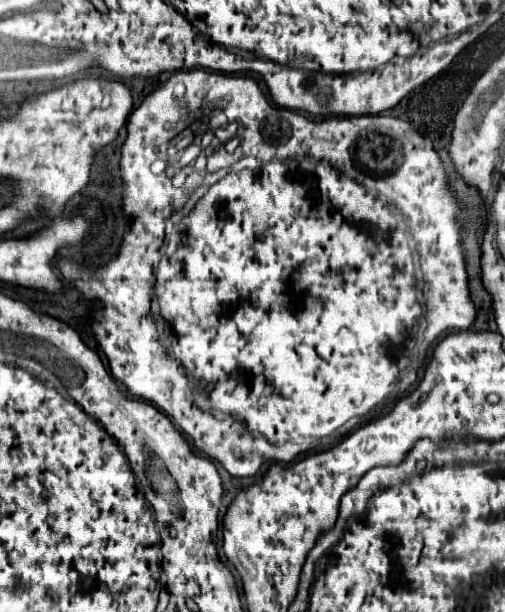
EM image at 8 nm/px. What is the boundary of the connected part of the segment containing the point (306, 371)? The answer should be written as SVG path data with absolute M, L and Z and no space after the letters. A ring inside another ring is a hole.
M192 69L192 70L190 70L190 71L177 71L177 72L175 72L175 75L173 75L173 77L171 77L171 79L169 79L169 81L167 81L167 83L165 83L165 85L163 85L163 87L159 87L159 89L157 89L157 91L153 91L153 93L151 93L151 95L149 95L149 97L145 97L145 101L143 101L143 103L141 103L141 105L139 105L139 107L137 107L137 109L135 109L135 111L133 111L133 113L131 113L131 117L129 117L129 127L127 127L127 139L125 139L125 143L123 143L123 149L121 149L121 175L123 175L123 181L125 181L125 187L127 187L127 189L125 189L125 193L123 193L123 209L125 209L125 213L127 213L127 215L129 215L129 217L133 217L133 225L131 225L131 229L129 229L129 231L127 231L127 233L125 233L125 237L123 237L123 245L121 245L121 251L119 251L119 255L117 255L117 257L115 257L115 259L113 259L113 261L111 261L111 263L107 263L107 265L105 265L105 267L101 267L101 269L97 269L97 271L91 271L91 269L85 269L85 267L81 267L81 265L77 265L77 263L71 263L71 261L65 261L65 263L61 263L61 273L63 273L63 277L65 277L65 279L67 279L67 281L71 281L71 283L73 283L73 285L75 285L75 287L77 287L77 289L79 289L79 291L81 291L81 293L83 293L83 295L85 295L85 297L87 297L87 299L95 299L95 297L97 297L97 299L99 299L99 301L101 301L101 303L103 303L103 307L101 307L101 311L99 311L99 313L97 313L97 317L95 317L95 319L93 319L93 325L91 325L91 327L93 327L93 333L95 333L95 337L97 337L97 343L99 343L99 345L101 345L101 349L103 349L103 351L105 351L105 355L107 355L107 359L109 359L109 367L111 367L111 373L113 373L113 377L115 377L115 379L117 379L117 381L121 381L121 383L123 383L123 385L125 385L125 387L127 387L127 391L129 391L129 393L131 393L131 395L135 395L135 397L141 397L141 399L145 399L145 401L149 401L149 403L153 403L153 405L155 405L155 407L157 407L157 409L161 409L161 411L163 411L163 413L167 413L167 417L171 417L171 421L173 421L173 423L175 423L175 425L177 425L177 427L179 427L179 429L181 429L181 431L183 431L183 433L185 433L185 435L187 435L187 437L189 437L189 439L191 439L191 441L193 441L193 445L195 445L195 447L197 447L197 449L199 449L199 451L203 451L203 453L205 453L205 455L207 455L207 457L209 457L209 459L215 459L215 461L219 461L219 463L221 463L221 465L223 465L223 467L225 467L225 469L227 469L227 471L229 471L229 473L231 473L231 475L235 475L235 477L249 477L249 475L255 475L255 473L259 473L259 471L261 471L261 469L263 469L263 467L265 467L265 465L269 465L269 455L265 455L265 451L257 451L257 437L255 437L255 435L253 435L253 433L259 433L259 435L261 435L261 437L263 437L263 445L267 445L267 443L271 443L271 445L275 445L275 447L281 447L281 445L285 445L285 443L287 443L287 441L293 441L293 439L297 439L297 437L313 437L313 439L321 439L321 437L325 437L325 435L331 435L331 433L333 433L333 431L335 431L335 429L339 429L339 427L341 427L341 425L345 425L345 423L347 423L347 421L349 421L349 419L353 419L353 417L363 417L363 415L367 415L367 413L369 413L369 411L371 411L371 409L375 409L375 407L377 407L377 405L379 405L379 403L381 403L381 401L383 401L383 399L385 399L385 397L391 397L391 395L393 395L393 393L395 393L395 391L397 391L397 383L399 383L399 381L401 381L401 377L403 377L403 373L404 373L404 372L406 372L406 371L407 371L407 369L409 369L409 357L401 357L401 355L399 355L399 353L397 353L397 349L401 349L401 345L403 345L403 341L405 341L405 339L407 339L407 343L409 343L409 349L411 349L411 351L413 351L413 353L411 353L411 357L413 357L413 363L415 363L415 365L419 365L419 367L421 367L421 366L422 366L422 365L423 365L423 364L424 364L424 363L422 363L422 362L423 362L423 361L424 361L424 360L425 360L425 359L426 359L426 357L427 357L427 355L426 355L426 354L427 354L427 351L428 351L428 349L427 349L427 350L426 350L426 349L425 349L425 346L424 346L424 340L425 340L425 339L435 339L435 337L437 337L437 335L439 335L439 333L441 333L441 331L447 331L447 329L469 329L469 327L471 327L471 323L473 323L473 319L475 319L475 307L473 307L473 303L471 303L471 297L469 297L469 287L467 287L467 271L465 271L465 261L463 261L463 251L461 251L461 235L459 235L459 229L461 229L461 227L459 227L459 215L461 215L461 205L459 205L459 203L457 203L457 201L455 201L455 199L453 199L453 195L451 195L451 191L449 191L449 189L447 189L447 177L445 177L445 171L443 171L443 167L441 167L441 161L439 161L439 155L437 155L437 153L435 153L435 149L433 149L433 143L431 143L431 141L429 141L429 139L427 139L427 137L423 137L423 135L421 135L421 133L417 133L417 131L415 131L415 129L411 129L411 127L409 127L409 125L407 125L407 123L405 123L405 121L401 121L401 119L397 119L397 117L381 117L381 115L373 115L373 117L331 117L331 119L325 119L325 121L319 121L319 123L315 123L315 121L311 121L311 119L307 119L307 117L303 117L303 115L299 115L299 113L295 113L295 111L291 111L291 109L283 109L283 107L277 107L277 105L271 105L271 103L269 103L269 101L267 101L267 97L265 97L265 95L263 95L263 91L261 91L261 89L259 89L259 85L257 85L257 83L255 83L255 81L253 81L253 79L249 79L249 77L233 77L233 75L223 75L223 73L217 73L217 72L209 72L209 71L205 71L205 69ZM213 109L221 109L221 111L225 111L225 115L227 115L227 117L229 117L229 121L233 121L233 123L237 123L237 137L239 137L239 139L241 139L241 149L243 149L243 153L245 153L245 155L255 155L255 157L259 157L259 159L261 159L261 161L265 161L265 159L273 159L273 155L277 155L277 159L287 159L287 157L289 157L289 155L313 155L313 159L311 159L311 157L295 157L295 159L287 159L287 161L285 161L285 167L283 167L283 163L281 163L281 161L277 161L277 159L275 159L275 161L269 161L269 163L265 163L265 165L261 165L261 167L259 167L259 169L255 169L255 171L251 171L251 169L245 169L245 171L241 171L241 173L233 173L233 171L231 171L231 173L229 173L229 175L227 175L227 177L223 177L223 179L221 179L221 181L219 181L219 183L215 183L215 185L213 185L213 187L211 187L211 189L209 189L209 191L207 191L207 195L203 195L203 197L201 197L201 199L199 199L199 201L197 201L197 203L195 203L195 207L193 207L193 209L191 209L191 213L189 213L189 215L187 215L187 217L183 217L183 223L181 223L181 225L179 225L179 227L175 227L175 231L173 231L173 235L171 235L171 237L169 237L169 239L167 239L167 241L165 241L165 251L163 251L163 257L161 257L161 261L159 261L159 265L157 265L157 283L155 283L155 275L153 275L153 265L155 265L155 261L157 261L157 259L159 259L159 249L161 249L161 245L163 245L163 239L165 239L165 225L161 225L161 223L165 223L165 221L167 221L167 219L169 219L169 217L171 217L171 215L173 215L173 213L175 213L175 211L177 211L177 209L178 209L178 210L179 210L179 209L181 209L181 208L182 208L182 207L183 207L183 206L184 206L184 205L185 205L185 203L186 203L186 202L187 202L187 200L188 200L188 199L185 199L185 187L182 187L182 188L181 188L181 189L177 189L177 188L176 188L176 187L173 187L173 185L171 185L171 179L169 179L169 177L167 177L167 175L165 175L165 173L161 173L161 175L153 175L153 173L151 173L151 163L153 163L153 161L155 161L155 159L157 159L157 157L159 157L159 145L161 145L161 137L175 137L175 135L177 135L177 133L179 133L179 127L185 127L185 121L195 121L195 119L197 119L197 117L195 117L195 113L205 113L205 111L213 111ZM381 145L385 145L385 161L381 161ZM365 187L371 187L371 189L375 189L375 191L379 191L379 193L381 193L381 195L385 195L385 197L387 197L387 201L389 201L389 203L391 203L391 205L393 205L393 207L391 207L391 205L385 205L385 203L383 203L383 201L381 201L381 203L377 203L377 197L375 197L375 195L373 195L373 193L369 193L369 191L367 191L367 189L365 189ZM395 207L397 207L397 209L399 209L399 211L401 211L401 215L403 215L403 217L405 217L405 219L407 219L407 227L409 227L409 233L407 233L407 229L405 229L405 225L403 225L403 221L401 221L401 215L399 215L399 213L397 213L397 209L395 209ZM423 279L425 279L425 281L427 281L427 283L429 283L429 287L431 287L431 291L423 291L423 289L424 289L424 287L427 287L427 286L425 286L425 283L424 283L424 280L423 280ZM154 286L155 286L155 295L157 295L157 299L159 299L159 303L161 303L161 317L163 317L163 319L165 319L165 321L167 321L167 325L169 325L169 329L171 329L171 335L173 335L173 337L175 337L175 339L171 339L171 347L169 347L169 349L171 349L171 351L169 351L169 353L171 353L171 355L173 355L173 357L175 357L175 359L173 359L173 357L171 357L171 355L169 355L169 353L167 353L167 349L165 349L165 347L163 347L163 345L161 345L161 343L159 343L159 331L157 331L157 327L155 327L155 321L153 321L153 317L151 317L151 302L152 302L152 299L153 299L153 297L154 297ZM419 327L421 327L421 337L415 337L415 339L413 339L413 337L411 337L411 335L415 335L415 333L417 333L417 331L419 331ZM185 375L187 375L187 379L189 379L189 381L191 381L191 385L197 385L197 389L199 389L199 393L201 393L201 395L205 395L205 397L207 397L207 403L203 403L203 409L205 409L205 411L211 411L211 413L213 413L213 415L211 415L211 413L209 413L209 415L203 415L203 413L201 413L201 407L197 407L197 405L195 405L195 397L193 397L193 391L191 391L191 387L189 387L189 381L187 381L187 383L185 383ZM237 411L239 411L239 413L241 413L241 411L243 411L243 413L245 413L245 419L243 419L243 421L247 421L247 429L249 429L249 431L245 431L245 423L243 423L243 421L241 421L241 419L239 419L239 413L237 413Z

